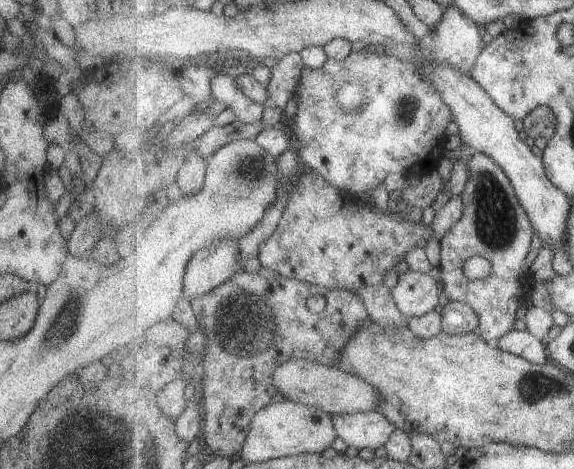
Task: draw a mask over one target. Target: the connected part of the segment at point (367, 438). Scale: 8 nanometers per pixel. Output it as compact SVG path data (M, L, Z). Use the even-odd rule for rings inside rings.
M358 411L346 415L333 415L339 437L358 450L385 447L397 425L378 411Z

